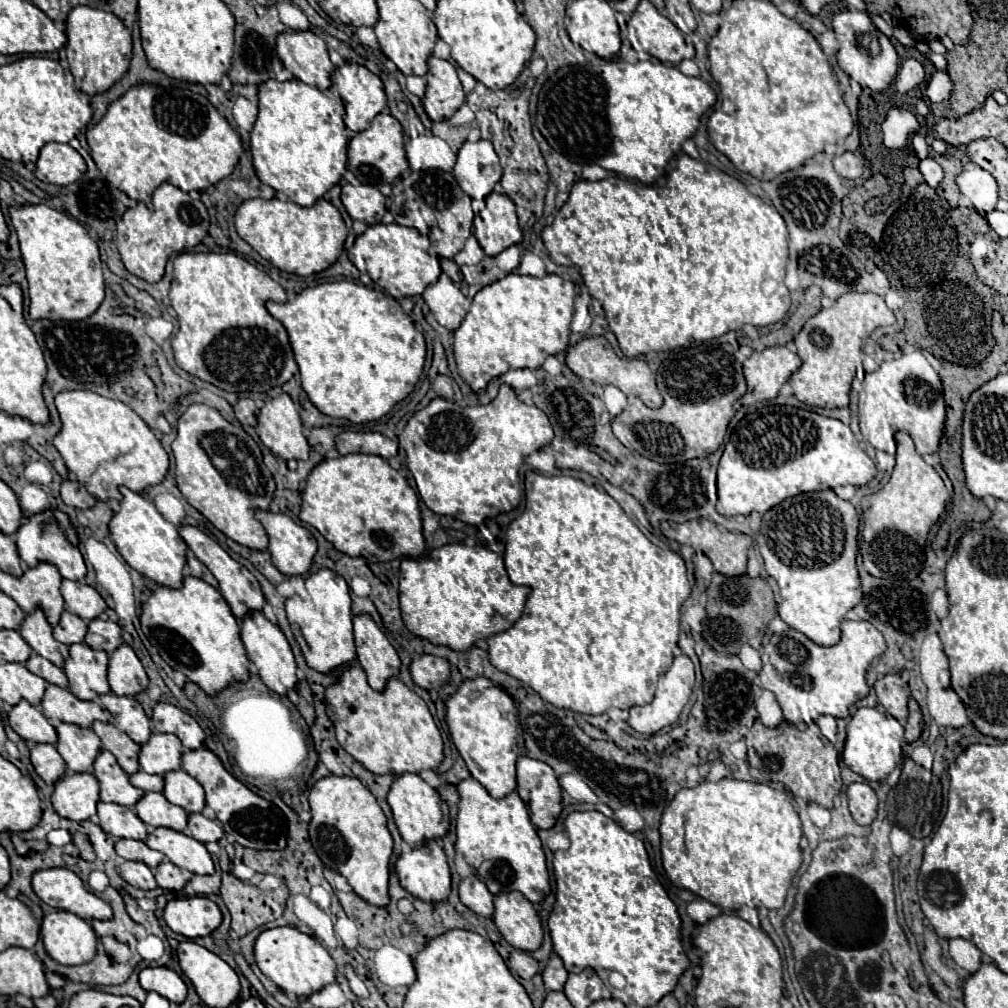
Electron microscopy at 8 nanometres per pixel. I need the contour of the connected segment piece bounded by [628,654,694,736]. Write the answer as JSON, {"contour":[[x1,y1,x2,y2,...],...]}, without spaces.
{"contour":[[678,656,674,658,672,666,660,674,658,678,658,690,656,690,656,696,650,704,646,706,634,706,630,708,630,718,628,718,628,724,640,732,640,734,656,734,658,730,662,730,664,726,670,726,670,724,676,724,678,722,678,716,684,708,684,704,688,702,690,694,692,694,692,686,694,686,694,664,688,656]]}

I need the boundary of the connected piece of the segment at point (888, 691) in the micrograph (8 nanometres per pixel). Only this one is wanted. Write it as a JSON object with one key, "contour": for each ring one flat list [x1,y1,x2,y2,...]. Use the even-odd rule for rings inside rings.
{"contour":[[886,674,876,680,874,690,878,694,878,702,892,714,896,720,906,722,908,718,908,698,910,686,898,674]]}

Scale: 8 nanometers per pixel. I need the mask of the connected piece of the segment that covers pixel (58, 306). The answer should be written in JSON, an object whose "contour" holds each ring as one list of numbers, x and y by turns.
{"contour":[[26,204,10,208,12,224,18,232,22,260,26,266,28,286,30,286,30,318,32,320,56,320,62,318,66,310,90,296,90,312,96,310,104,296,104,276,98,244,90,238,84,226,72,220,68,214,48,208,46,204]]}

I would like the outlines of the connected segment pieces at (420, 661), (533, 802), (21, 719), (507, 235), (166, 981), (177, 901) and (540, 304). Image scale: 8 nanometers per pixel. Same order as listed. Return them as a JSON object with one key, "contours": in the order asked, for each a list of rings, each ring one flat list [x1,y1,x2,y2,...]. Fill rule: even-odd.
{"contours":[[[424,654,410,664,410,674,416,686,424,690,438,690,450,680,450,662,438,656]],[[528,756,518,758,516,770,516,792,526,802,532,824,552,828,562,812,562,788,556,772,546,762]],[[20,700,8,714,12,730,16,730,26,742,50,742,56,744,56,730,38,706,28,700]],[[492,192,485,200,486,207,474,218,474,236,488,256,496,256,522,240,514,202,506,194]],[[166,966,144,968,140,972,140,984,148,992,158,992,160,996,168,998,170,1002,184,1002,186,998,186,984,174,970]],[[206,896,172,898,164,908,164,922,186,938,208,936,222,922,222,912,216,902]],[[508,274,484,286,454,332,454,357,460,378,482,394,488,382,510,368,540,368,550,354,560,354,568,346,570,320,574,314,574,284,546,274,544,278]]]}

